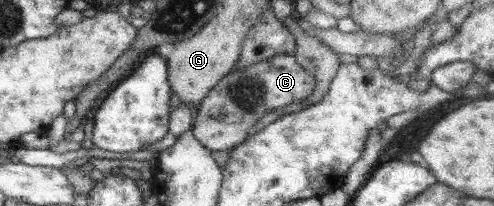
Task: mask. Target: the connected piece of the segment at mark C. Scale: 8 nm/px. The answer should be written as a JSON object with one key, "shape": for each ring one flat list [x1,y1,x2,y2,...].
{"shape":[[277,54,266,61,235,69,208,93,194,110,192,133,211,151,226,151,246,141,250,130,262,117,274,109,302,102,315,91,315,77,307,72,292,54]]}

